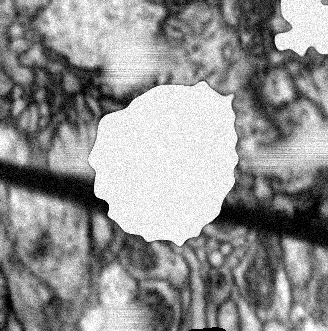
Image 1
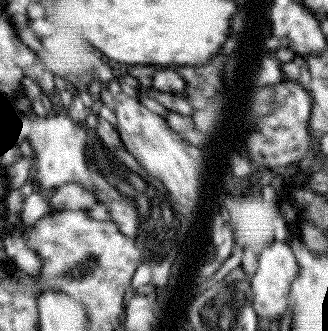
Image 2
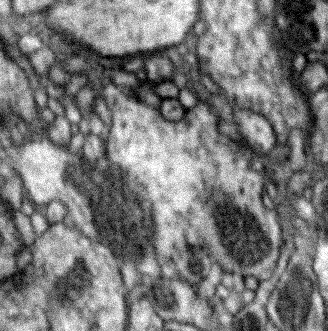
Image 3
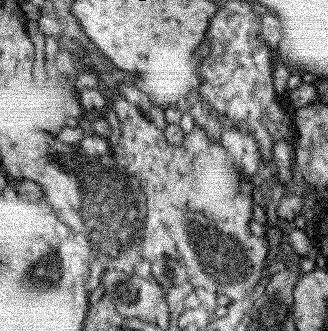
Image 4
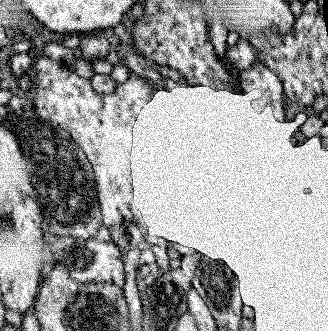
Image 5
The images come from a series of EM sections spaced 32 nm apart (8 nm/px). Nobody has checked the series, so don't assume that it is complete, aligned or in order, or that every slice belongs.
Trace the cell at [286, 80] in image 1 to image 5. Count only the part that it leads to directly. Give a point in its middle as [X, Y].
[241, 56]

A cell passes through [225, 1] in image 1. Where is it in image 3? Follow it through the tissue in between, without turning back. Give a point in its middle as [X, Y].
[266, 0]

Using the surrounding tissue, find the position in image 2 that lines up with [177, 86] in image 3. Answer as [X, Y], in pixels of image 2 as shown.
[191, 105]

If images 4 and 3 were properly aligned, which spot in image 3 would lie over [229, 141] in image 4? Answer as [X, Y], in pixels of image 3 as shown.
[241, 118]

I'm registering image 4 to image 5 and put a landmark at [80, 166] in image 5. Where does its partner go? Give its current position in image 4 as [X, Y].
[138, 207]

